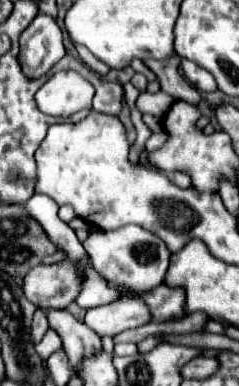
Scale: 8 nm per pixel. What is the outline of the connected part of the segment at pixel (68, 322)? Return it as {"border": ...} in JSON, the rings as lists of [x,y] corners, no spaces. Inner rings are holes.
{"border":[[[46,309],[46,317],[48,317],[50,327],[64,341],[64,351],[68,353],[68,359],[74,365],[74,369],[78,369],[78,363],[80,359],[84,359],[84,355],[90,355],[92,351],[102,349],[100,337],[84,321],[78,321],[66,309],[62,311]]]}

